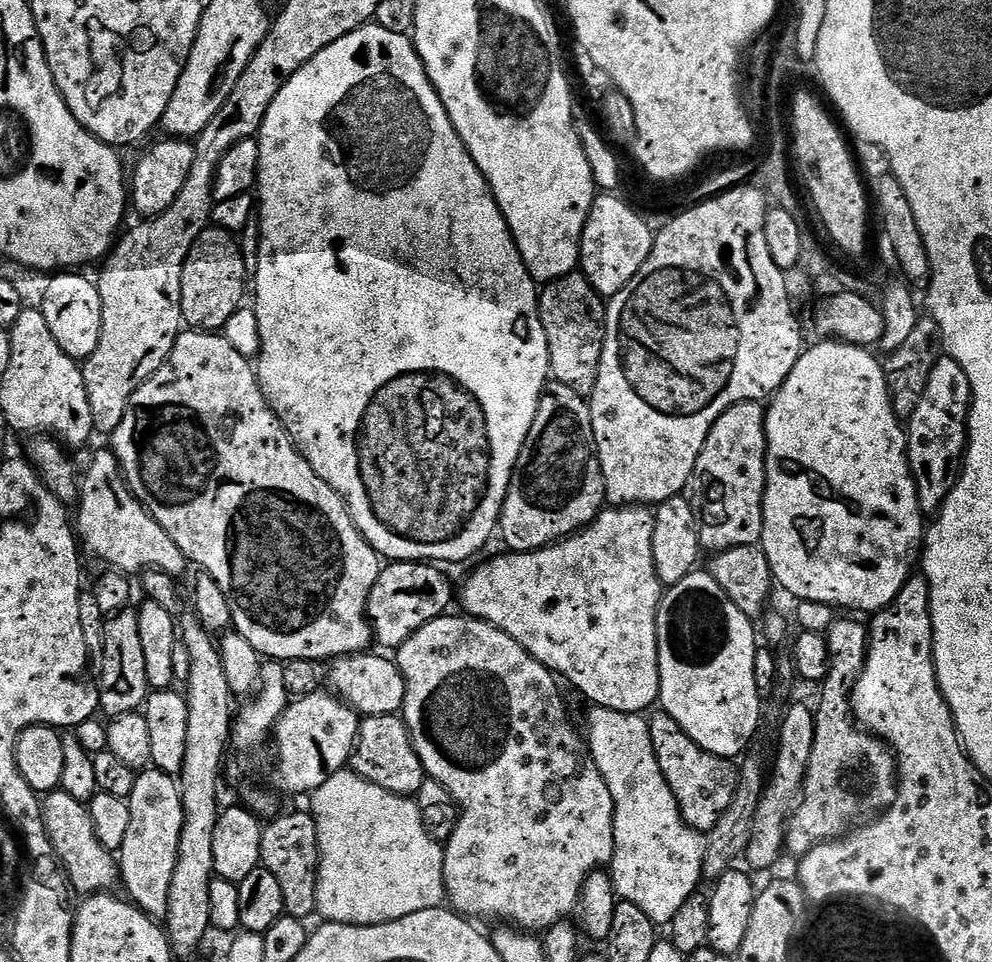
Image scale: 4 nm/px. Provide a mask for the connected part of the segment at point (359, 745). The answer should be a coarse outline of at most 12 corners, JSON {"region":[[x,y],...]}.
{"region":[[361,719],[350,768],[409,798],[426,779],[408,725]]}

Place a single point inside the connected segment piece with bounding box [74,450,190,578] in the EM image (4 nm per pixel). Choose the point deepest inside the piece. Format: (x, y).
(112, 525)

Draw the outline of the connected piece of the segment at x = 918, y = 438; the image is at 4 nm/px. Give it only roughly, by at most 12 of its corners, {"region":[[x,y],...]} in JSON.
{"region":[[941,355],[906,424],[926,514],[956,484],[972,387]]}

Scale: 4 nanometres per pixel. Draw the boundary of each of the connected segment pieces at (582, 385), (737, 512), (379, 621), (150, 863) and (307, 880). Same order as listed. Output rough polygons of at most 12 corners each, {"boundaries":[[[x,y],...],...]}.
{"boundaries":[[[583,274],[539,293],[550,376],[591,397],[606,300]],[[763,403],[714,422],[690,481],[705,553],[761,543]],[[428,562],[381,567],[368,599],[375,643],[398,650],[449,611]],[[152,766],[127,798],[127,899],[167,918],[179,858],[177,777]],[[307,811],[264,828],[260,863],[285,913],[316,912],[320,843]]]}

